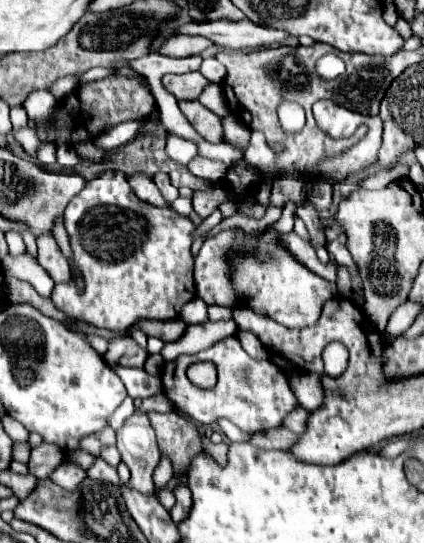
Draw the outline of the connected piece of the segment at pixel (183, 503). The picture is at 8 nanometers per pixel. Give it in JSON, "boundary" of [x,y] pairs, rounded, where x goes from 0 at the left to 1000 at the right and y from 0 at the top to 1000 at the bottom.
{"boundary":[[[415,891],[406,906],[415,913],[415,928],[401,939],[401,954],[420,965],[429,954],[439,954],[443,939],[448,939],[448,902],[439,891]]]}

